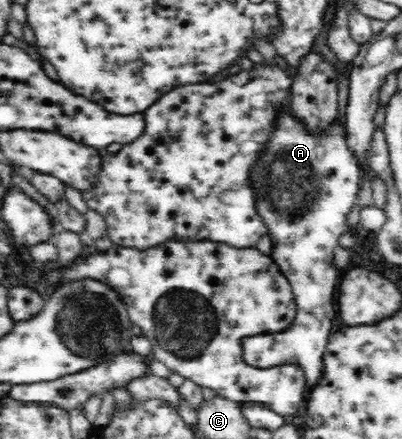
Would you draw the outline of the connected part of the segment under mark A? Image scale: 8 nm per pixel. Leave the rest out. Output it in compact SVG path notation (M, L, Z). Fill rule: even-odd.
M281 106L275 113L270 132L263 142L254 164L250 167L247 179L253 190L254 210L266 225L267 235L272 240L272 260L282 274L289 280L297 307L291 325L282 332L271 335L254 336L242 342L243 358L257 367L269 367L280 363L292 362L302 365L306 375L307 390L321 375L322 354L325 353L328 337L336 311L336 286L339 280L338 268L334 264L334 248L344 232L350 230L348 214L357 200L362 172L347 147L344 139L344 124L338 116L320 130L310 130L306 122L287 106Z

